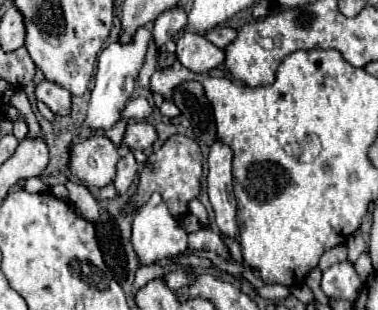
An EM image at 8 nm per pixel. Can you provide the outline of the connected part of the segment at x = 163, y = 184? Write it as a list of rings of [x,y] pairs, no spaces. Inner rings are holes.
[[[172,136],[170,140],[166,140],[162,144],[162,148],[158,152],[148,156],[148,166],[144,166],[140,172],[138,192],[132,200],[132,204],[126,206],[126,210],[138,208],[140,204],[144,204],[150,198],[152,192],[158,192],[164,198],[164,202],[168,204],[168,210],[172,212],[172,216],[180,218],[182,214],[188,212],[188,202],[192,198],[196,198],[200,192],[200,176],[202,176],[202,152],[200,152],[198,142],[194,142],[192,138],[186,138],[186,136]]]

